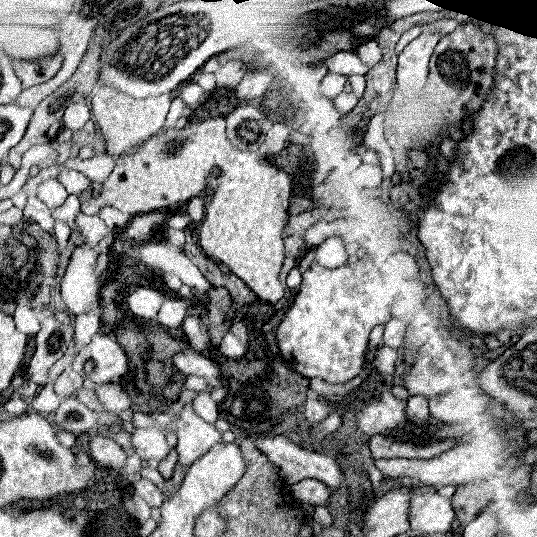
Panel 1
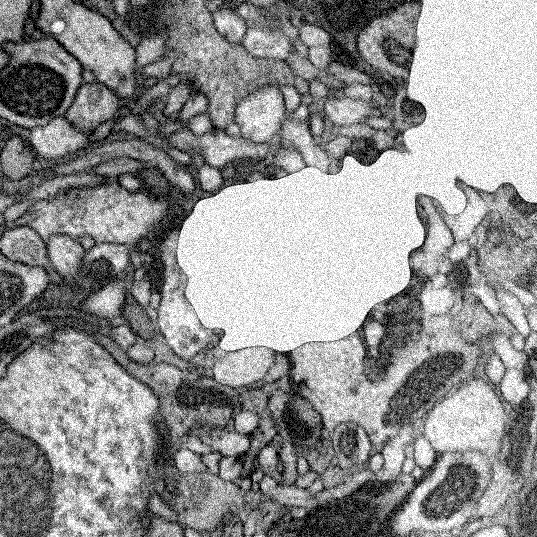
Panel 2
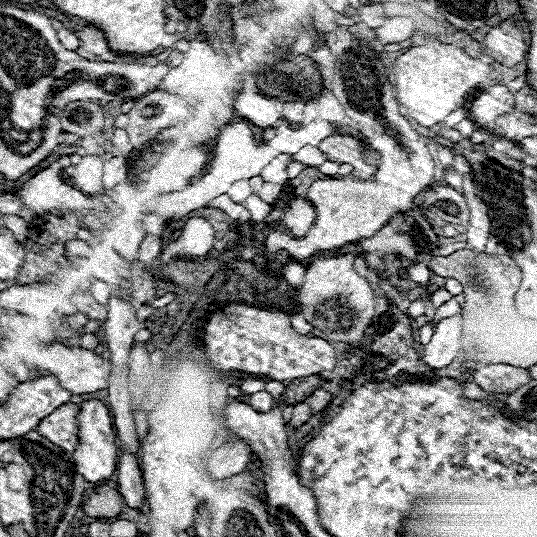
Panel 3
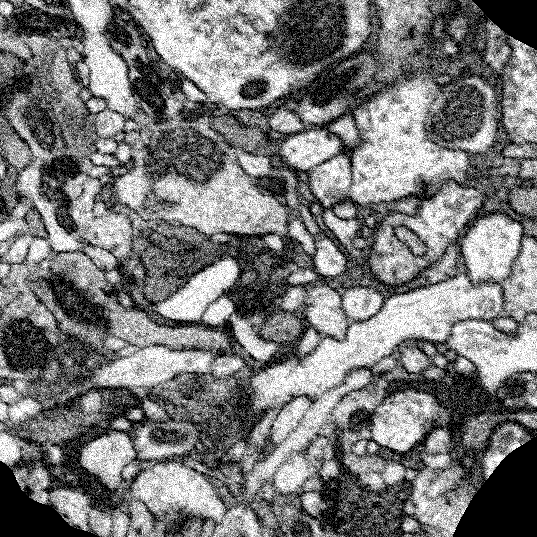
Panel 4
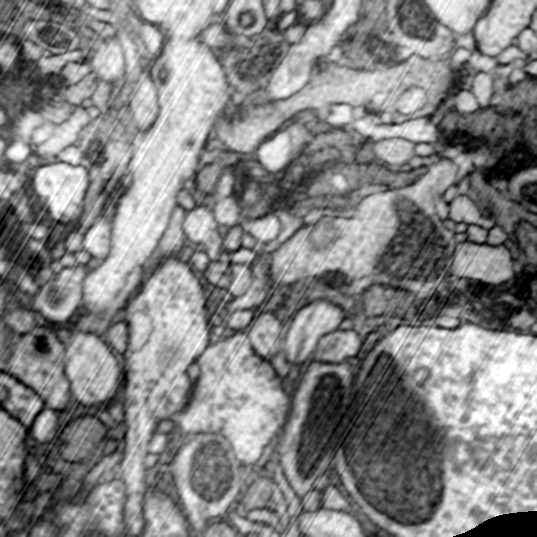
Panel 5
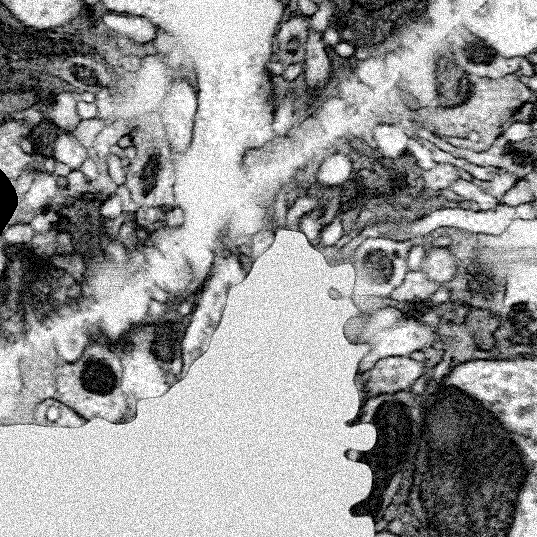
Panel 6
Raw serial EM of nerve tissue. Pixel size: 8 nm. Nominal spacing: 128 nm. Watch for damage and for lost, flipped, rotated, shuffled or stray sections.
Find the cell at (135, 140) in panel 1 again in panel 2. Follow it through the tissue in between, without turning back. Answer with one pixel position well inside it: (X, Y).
(472, 419)

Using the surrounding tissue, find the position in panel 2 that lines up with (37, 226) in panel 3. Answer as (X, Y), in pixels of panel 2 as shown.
(304, 66)

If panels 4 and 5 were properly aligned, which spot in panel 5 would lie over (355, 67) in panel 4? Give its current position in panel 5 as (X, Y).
(316, 436)

